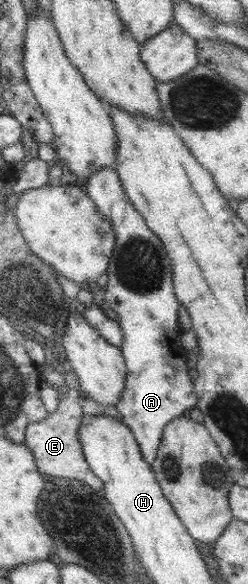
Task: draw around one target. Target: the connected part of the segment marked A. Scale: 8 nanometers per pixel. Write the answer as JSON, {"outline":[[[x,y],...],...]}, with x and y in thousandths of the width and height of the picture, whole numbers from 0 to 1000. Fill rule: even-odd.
{"outline":[[[464,288],[403,289],[335,317],[343,330],[456,382],[468,425],[431,464],[419,514],[476,539],[504,570],[488,599],[512,625],[508,666],[464,700],[524,729],[581,788],[633,789],[657,741],[690,717],[738,712],[802,690],[786,654],[766,646],[750,598],[726,580],[726,514],[702,491],[694,442],[661,414],[605,394],[581,370],[540,356]]]}

